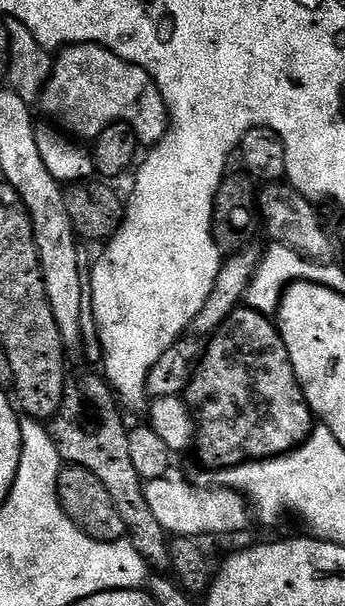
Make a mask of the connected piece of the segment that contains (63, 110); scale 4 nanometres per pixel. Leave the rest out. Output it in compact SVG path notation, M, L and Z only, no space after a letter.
M92 42L65 46L58 51L47 86L43 89L42 106L44 112L51 117L48 119L52 123L58 124L68 135L79 140L94 140L101 132L105 132L105 128L109 128L115 122L125 122L128 126L134 126L140 143L150 148L167 135L169 125L167 102L161 96L157 84L151 81L151 77L141 68L121 60L121 56Z

